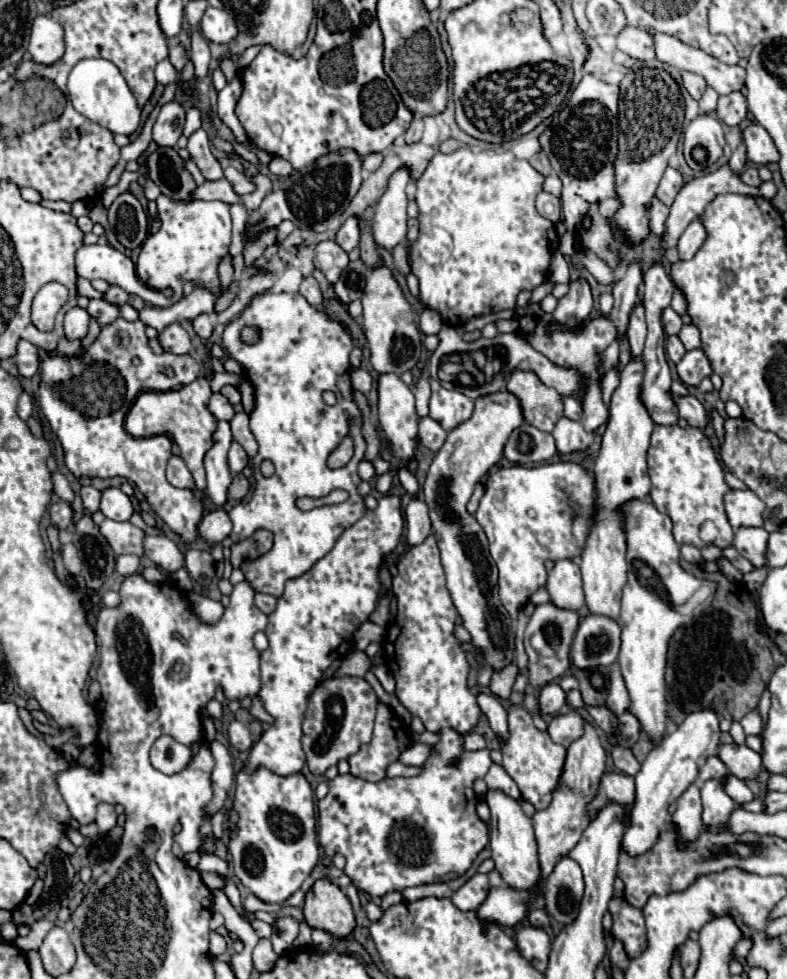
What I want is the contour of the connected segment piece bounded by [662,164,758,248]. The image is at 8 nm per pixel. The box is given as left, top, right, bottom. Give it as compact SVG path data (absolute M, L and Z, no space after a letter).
M724 164L724 166L720 166L716 172L710 172L710 174L706 174L706 176L700 176L700 178L690 180L690 182L680 190L678 198L674 200L674 204L672 204L672 208L670 208L670 218L668 218L668 222L666 222L666 234L664 234L662 246L664 246L664 248L666 248L666 246L676 246L680 234L686 230L686 226L688 226L694 218L700 216L700 212L706 208L706 202L710 202L714 196L726 194L726 192L746 194L746 196L758 196L758 188L744 184L744 182L732 172L730 164Z

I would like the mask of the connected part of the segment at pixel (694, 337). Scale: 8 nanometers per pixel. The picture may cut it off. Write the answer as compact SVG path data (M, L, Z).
M688 324L688 326L682 326L678 338L682 340L684 348L686 350L694 350L694 348L700 348L700 332L694 324Z

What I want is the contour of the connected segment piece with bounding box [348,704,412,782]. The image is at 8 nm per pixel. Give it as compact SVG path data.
M378 704L374 736L370 744L362 746L362 750L348 758L350 774L362 780L378 782L386 776L386 766L398 760L398 754L412 744L412 732L394 716L394 712Z

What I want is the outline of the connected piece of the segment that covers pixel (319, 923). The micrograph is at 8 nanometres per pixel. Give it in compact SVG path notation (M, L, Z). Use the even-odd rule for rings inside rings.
M326 878L316 880L308 890L304 918L310 928L324 930L332 938L346 938L356 926L350 900Z

